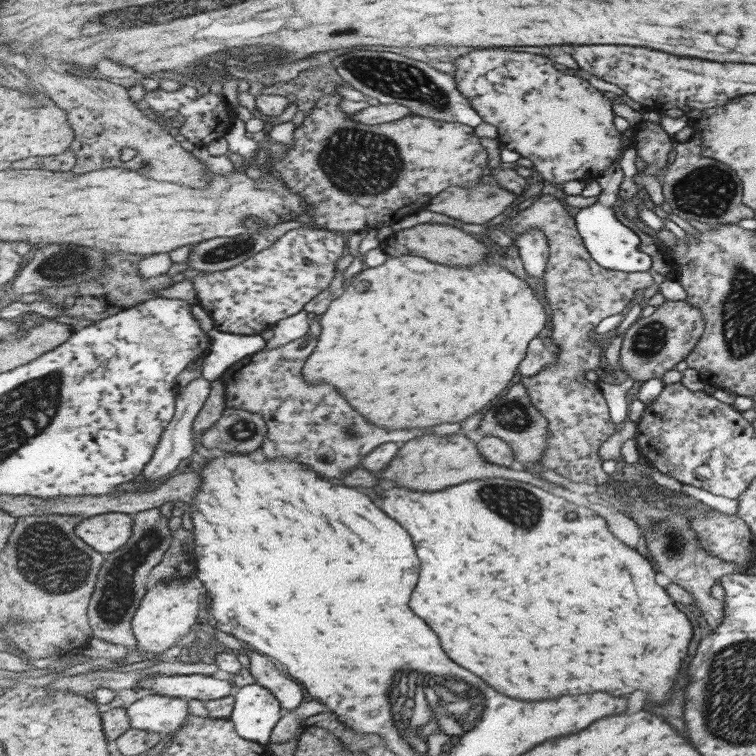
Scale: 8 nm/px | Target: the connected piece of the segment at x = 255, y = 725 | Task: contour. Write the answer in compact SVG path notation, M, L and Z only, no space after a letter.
M259 683L238 689L231 720L237 732L247 740L269 744L274 728L284 716L281 701Z

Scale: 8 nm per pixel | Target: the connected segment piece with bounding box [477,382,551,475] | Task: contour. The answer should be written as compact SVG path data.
M518 382L507 392L500 394L499 398L491 401L491 406L480 421L477 435L478 437L502 438L511 445L517 461L522 463L527 470L540 475L546 469L540 460L549 446L550 422L531 400L532 398L523 387L523 383Z

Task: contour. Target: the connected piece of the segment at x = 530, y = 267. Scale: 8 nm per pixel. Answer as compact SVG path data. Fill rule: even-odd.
M534 228L516 239L524 267L530 276L544 279L549 262L549 241L540 228Z

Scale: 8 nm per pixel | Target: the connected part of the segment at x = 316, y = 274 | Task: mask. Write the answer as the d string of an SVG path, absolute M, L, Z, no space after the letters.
M309 225L290 230L279 238L273 247L244 260L241 264L223 271L210 272L209 275L199 274L193 278L193 291L201 308L213 320L213 328L229 334L244 334L255 336L266 330L271 330L277 322L299 314L305 310L315 296L329 288L335 280L337 260L347 253L348 234L333 230L323 230Z

